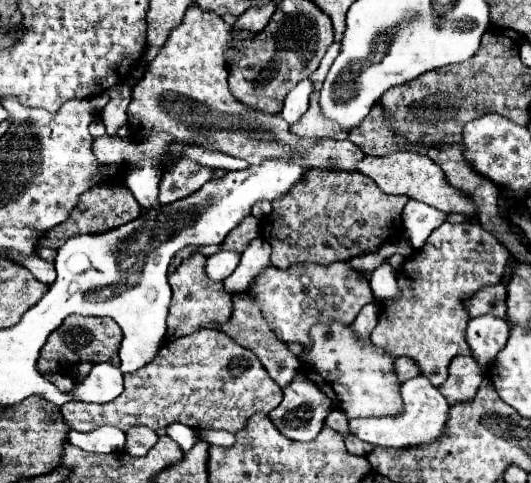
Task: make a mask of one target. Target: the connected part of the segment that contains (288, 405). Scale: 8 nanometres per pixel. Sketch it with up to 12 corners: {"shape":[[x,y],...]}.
{"shape":[[304,374],[268,418],[290,440],[314,440],[332,402]]}

